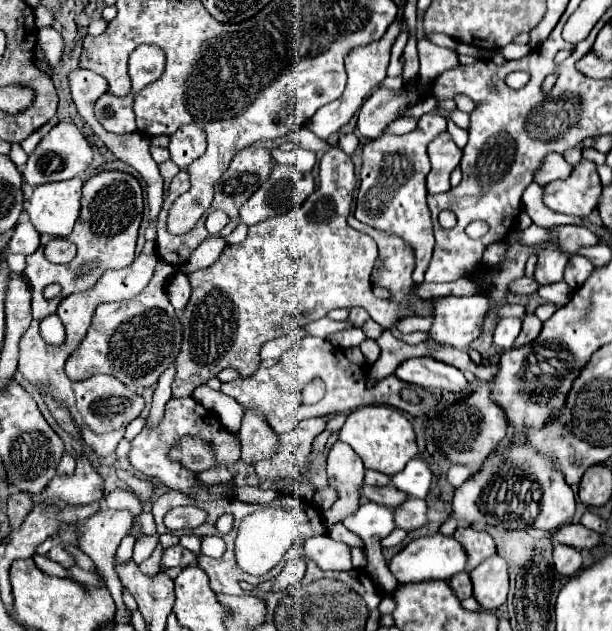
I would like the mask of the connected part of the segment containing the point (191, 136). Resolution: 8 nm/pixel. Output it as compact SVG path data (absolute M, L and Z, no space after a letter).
M195 124L181 126L175 134L171 134L169 152L171 152L171 160L179 168L189 166L193 160L203 156L205 148L207 148L207 136Z

